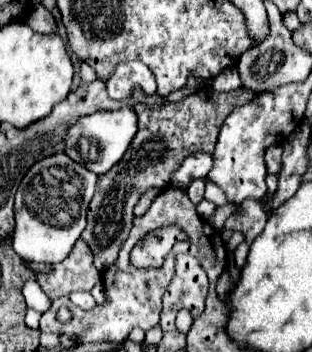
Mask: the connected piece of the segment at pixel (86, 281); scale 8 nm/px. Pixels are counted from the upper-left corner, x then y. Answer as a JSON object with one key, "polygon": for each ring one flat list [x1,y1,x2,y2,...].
{"polygon":[[79,240,63,262,51,266,49,272,37,272,37,282,49,300,69,296,77,290,91,290,99,282,91,248]]}

